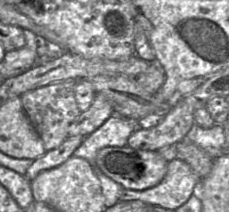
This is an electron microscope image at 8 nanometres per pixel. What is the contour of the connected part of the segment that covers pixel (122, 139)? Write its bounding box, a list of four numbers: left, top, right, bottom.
[73,114,142,167]

